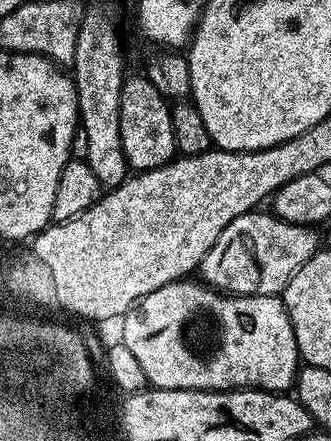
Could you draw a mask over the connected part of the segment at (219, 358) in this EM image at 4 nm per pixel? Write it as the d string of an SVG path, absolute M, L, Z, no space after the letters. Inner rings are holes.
M198 279L170 281L129 309L120 324L121 344L136 355L147 382L156 389L266 389L285 393L298 380L296 335L278 295L236 297L211 289Z

